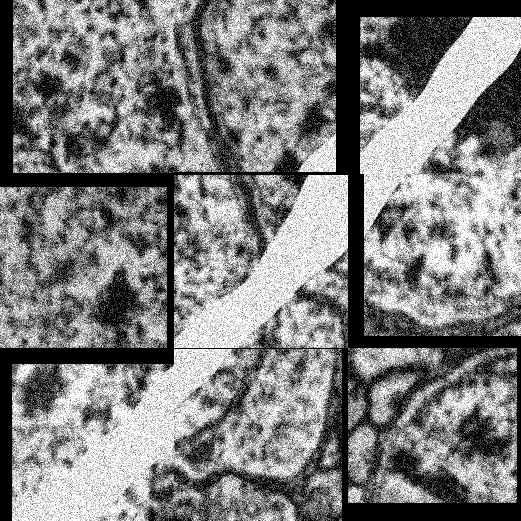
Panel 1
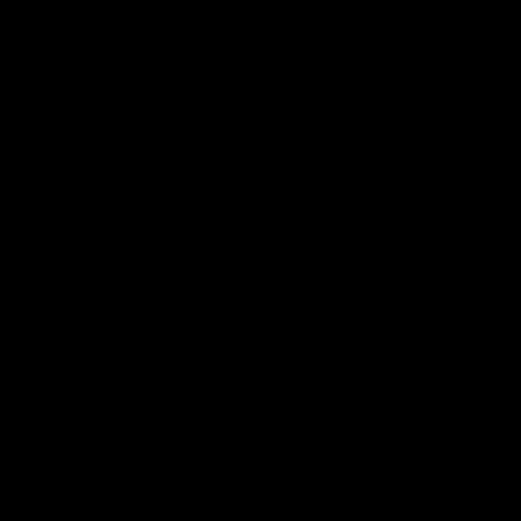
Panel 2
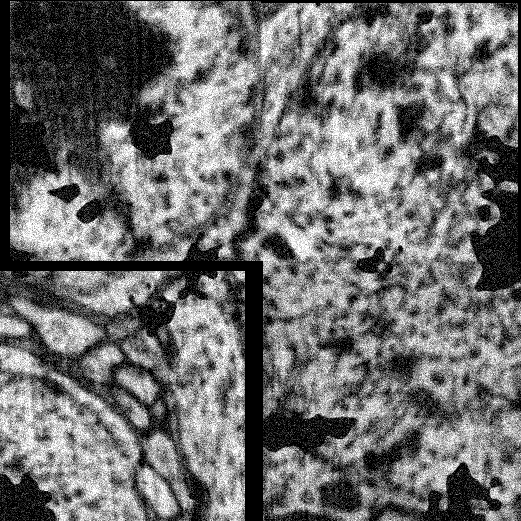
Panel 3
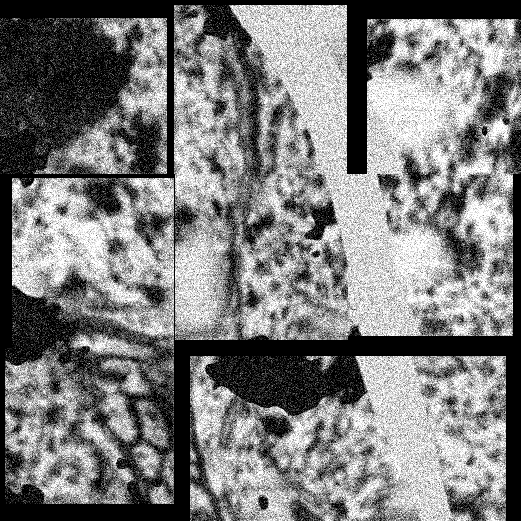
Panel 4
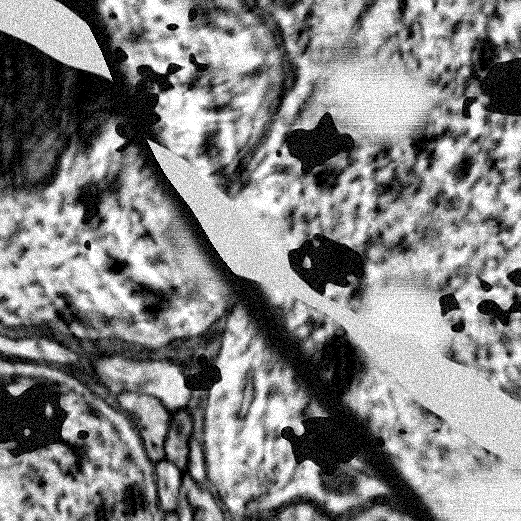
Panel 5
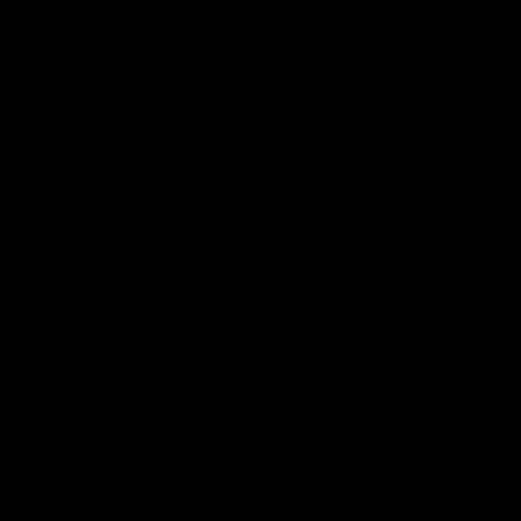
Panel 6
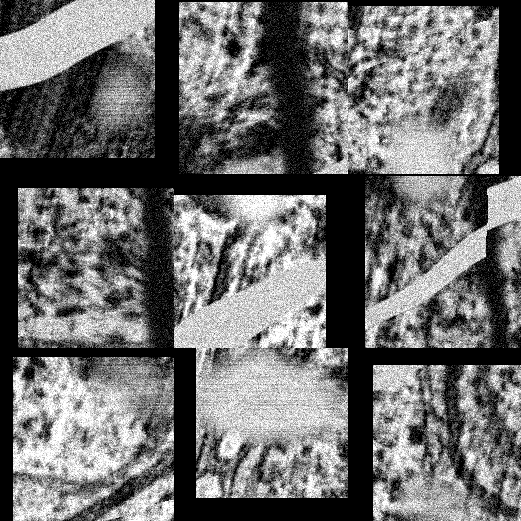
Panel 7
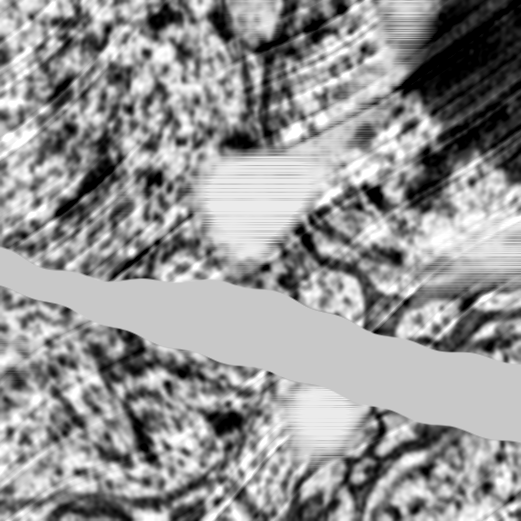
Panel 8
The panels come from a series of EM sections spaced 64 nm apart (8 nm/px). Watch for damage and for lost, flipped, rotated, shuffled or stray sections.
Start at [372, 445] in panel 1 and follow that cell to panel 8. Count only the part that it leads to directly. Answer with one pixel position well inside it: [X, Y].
[361, 471]

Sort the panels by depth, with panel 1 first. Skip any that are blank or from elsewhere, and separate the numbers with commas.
1, 5, 4, 8, 3, 7

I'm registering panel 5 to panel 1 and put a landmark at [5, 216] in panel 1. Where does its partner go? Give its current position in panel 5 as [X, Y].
[479, 191]

